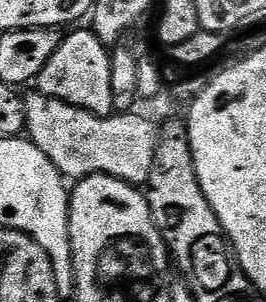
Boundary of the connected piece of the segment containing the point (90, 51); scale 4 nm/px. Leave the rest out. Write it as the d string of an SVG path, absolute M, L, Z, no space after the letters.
M92 30L67 35L56 50L56 54L48 58L48 66L40 70L36 88L45 96L51 96L60 102L68 102L97 116L111 115L114 112L114 99L112 98L112 66L107 45L102 44Z

